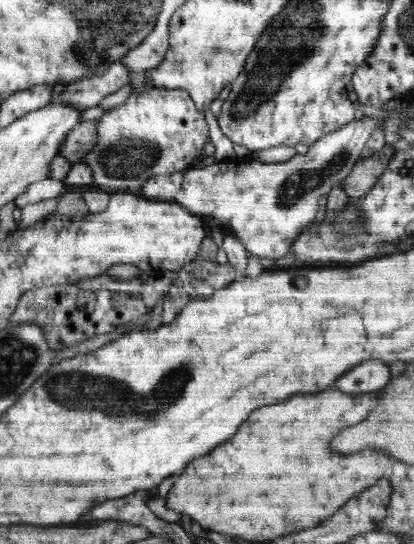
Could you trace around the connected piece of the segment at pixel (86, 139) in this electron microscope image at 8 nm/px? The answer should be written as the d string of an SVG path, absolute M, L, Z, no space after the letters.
M88 120L76 125L60 145L60 156L76 163L81 161L87 152L96 148L96 137L99 136L96 125L99 121Z

